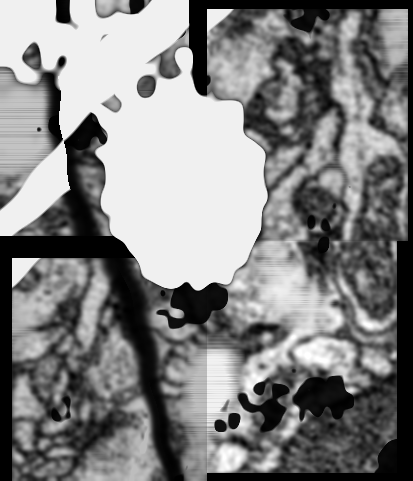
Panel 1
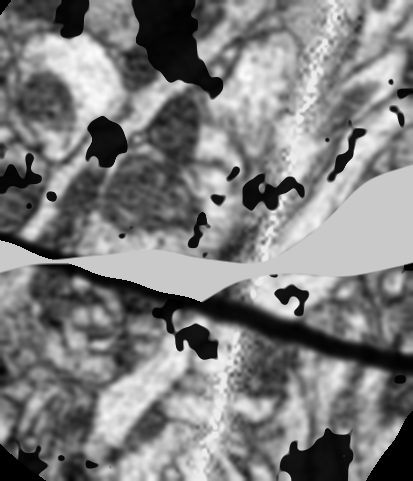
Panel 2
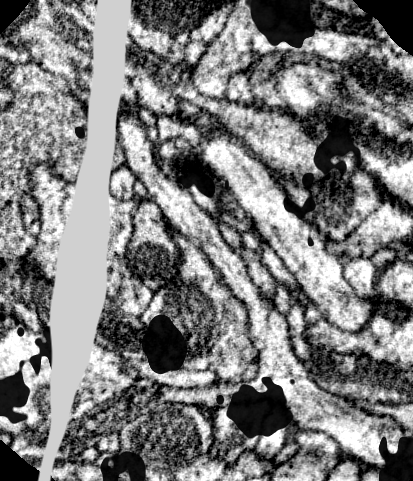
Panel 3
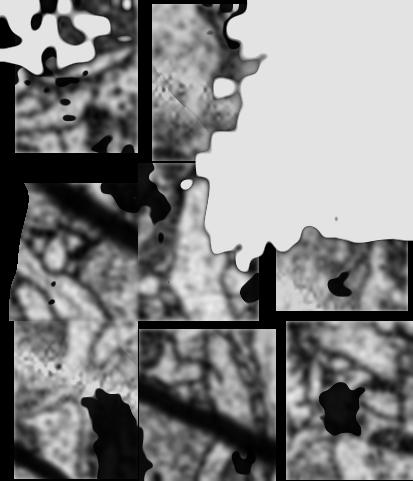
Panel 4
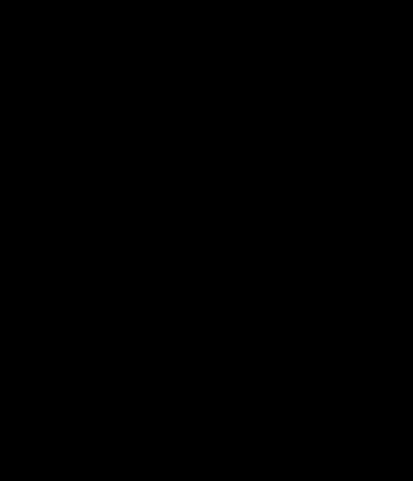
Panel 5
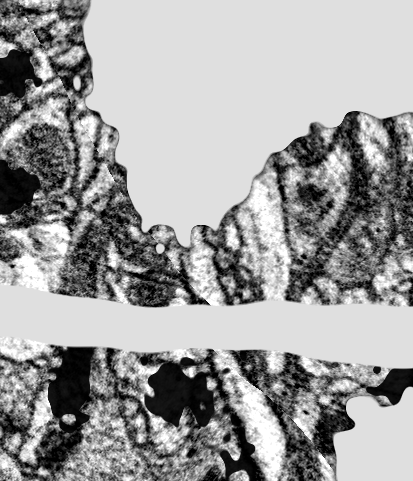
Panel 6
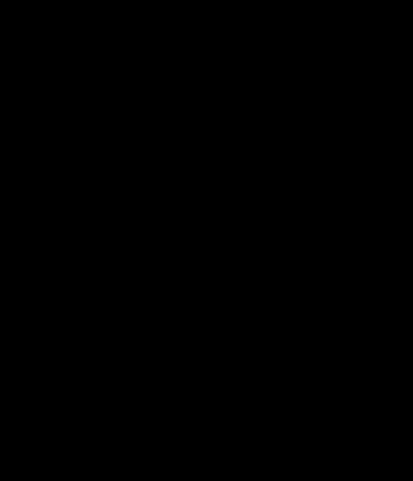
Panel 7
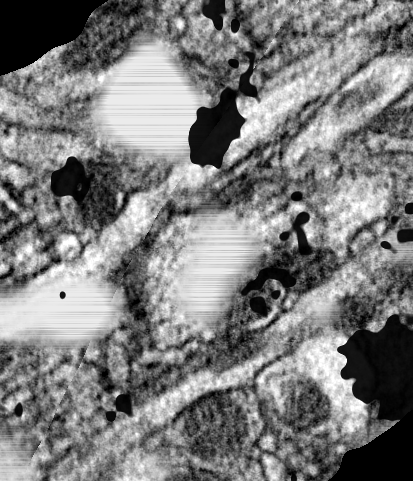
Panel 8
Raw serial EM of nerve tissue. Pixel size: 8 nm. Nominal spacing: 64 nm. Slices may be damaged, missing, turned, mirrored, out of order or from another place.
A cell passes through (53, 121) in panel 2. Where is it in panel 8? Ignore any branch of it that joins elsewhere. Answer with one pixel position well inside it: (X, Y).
(325, 384)

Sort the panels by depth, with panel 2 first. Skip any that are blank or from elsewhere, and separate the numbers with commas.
2, 8, 4, 6, 3, 1

